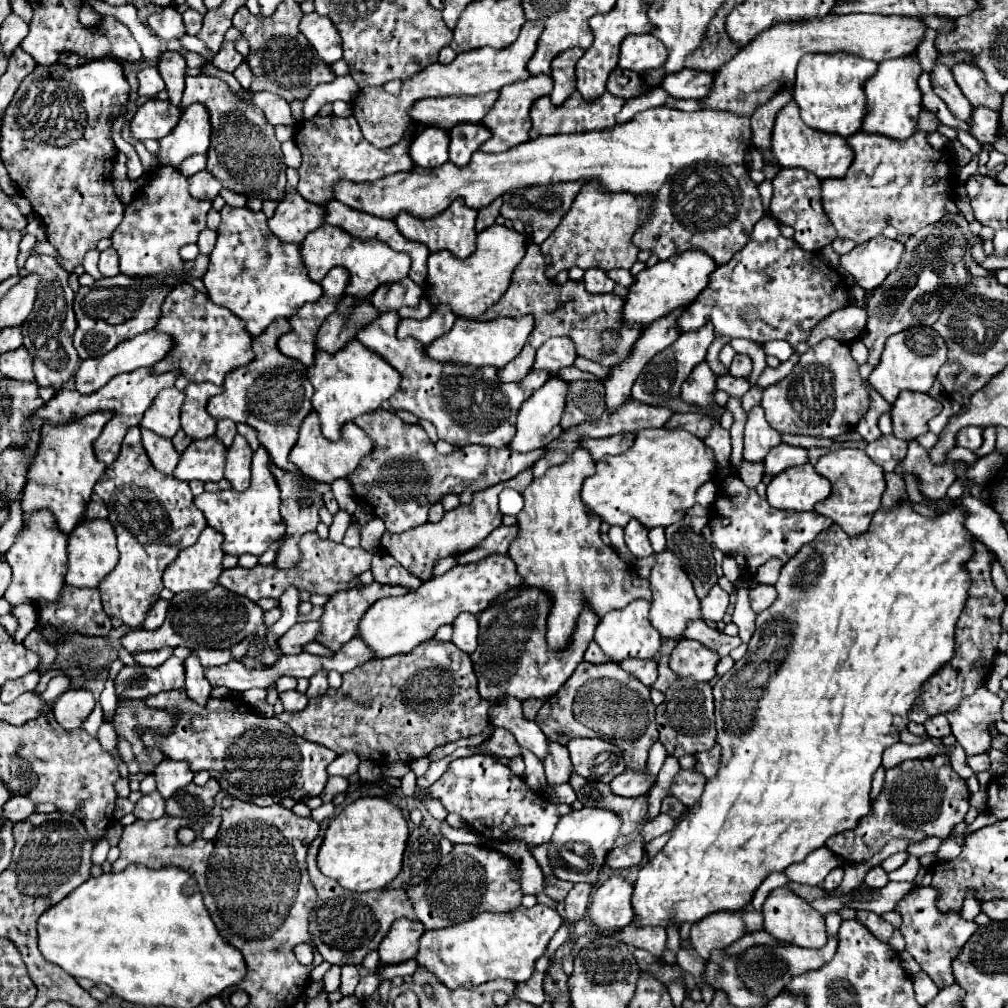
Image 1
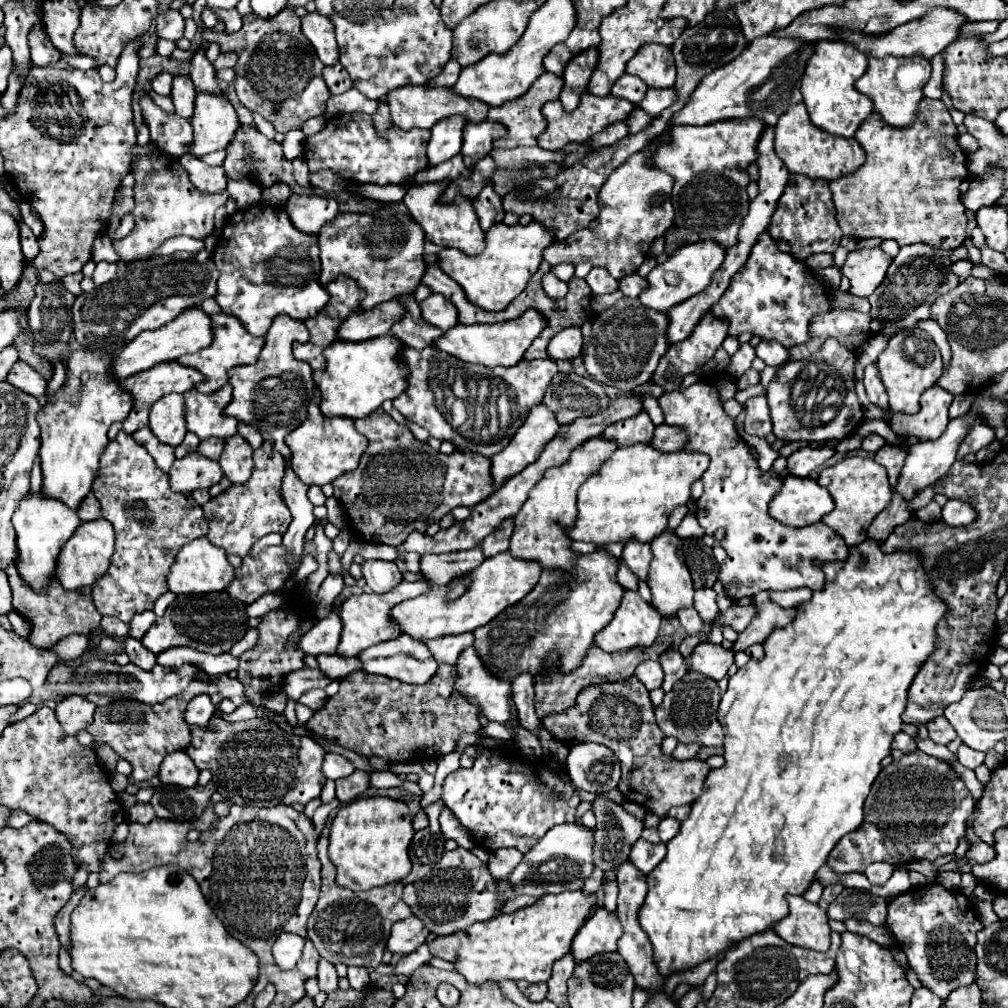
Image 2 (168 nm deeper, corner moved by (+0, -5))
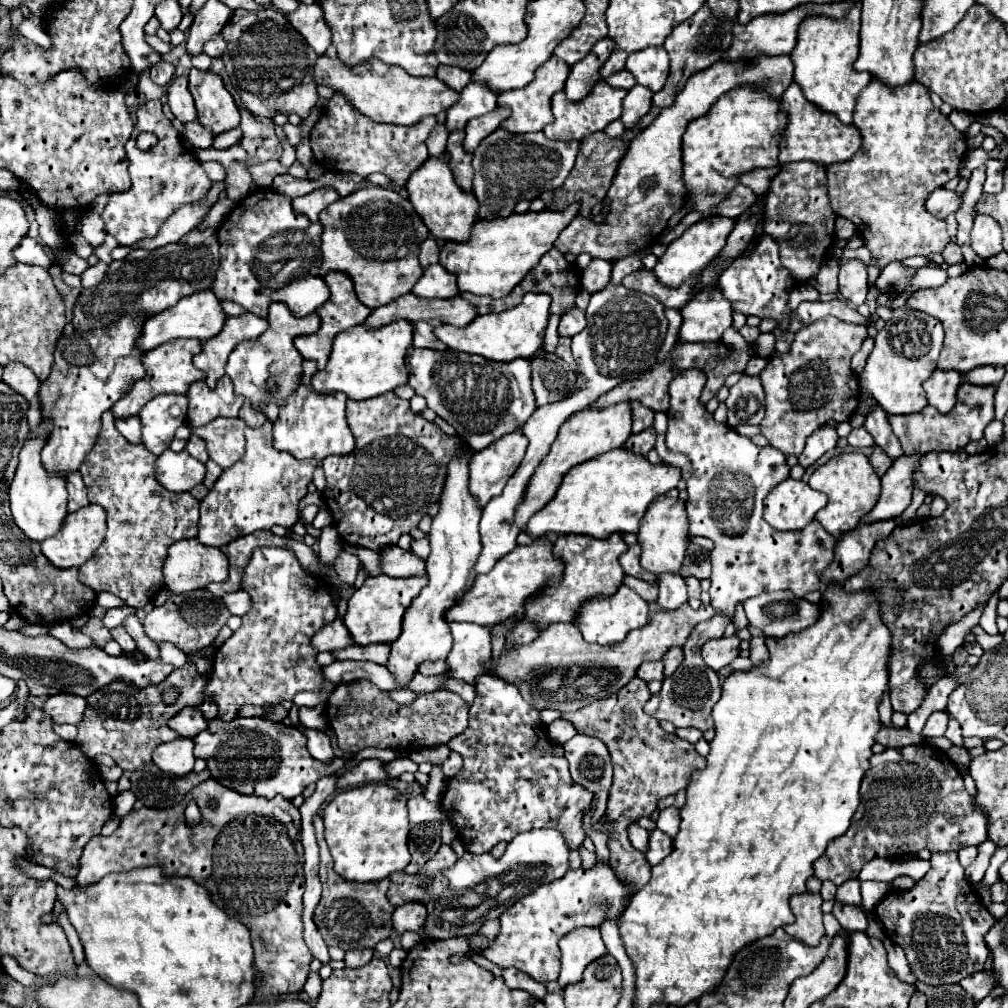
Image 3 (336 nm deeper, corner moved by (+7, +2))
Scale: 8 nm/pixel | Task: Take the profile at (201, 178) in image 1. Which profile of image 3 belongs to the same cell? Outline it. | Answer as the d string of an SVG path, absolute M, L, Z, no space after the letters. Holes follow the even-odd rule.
M206 162L206 164L202 164L202 168L204 168L204 172L208 174L208 178L212 182L218 182L218 180L226 178L226 172L224 172L224 168L218 162Z

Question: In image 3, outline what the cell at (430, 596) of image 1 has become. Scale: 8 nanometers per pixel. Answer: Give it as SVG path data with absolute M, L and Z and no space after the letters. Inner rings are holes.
M534 540L528 546L518 544L512 552L502 556L488 574L478 574L472 588L452 608L446 610L444 618L448 622L472 622L472 624L480 624L480 626L494 626L494 624L500 624L502 620L522 614L522 604L528 596L532 596L538 588L542 588L542 584L554 582L554 580L558 580L558 576L562 576L562 564L558 564L558 560L554 560L550 548L552 548L552 542L546 542L546 540Z

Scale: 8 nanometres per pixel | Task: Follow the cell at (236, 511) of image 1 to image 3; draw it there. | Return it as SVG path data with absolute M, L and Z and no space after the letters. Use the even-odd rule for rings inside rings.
M264 422L256 430L248 428L244 458L232 468L226 468L208 496L200 502L198 540L204 546L222 548L240 536L268 530L274 524L286 528L294 526L298 520L298 502L306 496L306 486L312 482L314 468L314 460L298 462L294 456L274 448L272 422Z

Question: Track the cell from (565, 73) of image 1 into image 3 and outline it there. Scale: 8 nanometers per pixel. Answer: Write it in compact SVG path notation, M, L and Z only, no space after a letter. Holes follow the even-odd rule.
M602 38L586 54L584 60L580 60L570 68L570 74L564 86L564 94L568 100L572 102L582 100L590 92L590 86L598 82L598 68L606 62L606 56L610 56L610 48L614 48L614 44L610 44L610 38Z

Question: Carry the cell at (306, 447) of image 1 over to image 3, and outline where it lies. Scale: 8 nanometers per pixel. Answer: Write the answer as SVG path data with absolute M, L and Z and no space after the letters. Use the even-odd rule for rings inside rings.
M304 362L304 374L298 390L282 406L278 422L274 424L274 448L290 452L296 460L324 460L328 456L346 456L354 452L356 438L346 422L346 396L322 396L314 392L310 378L316 372L314 362Z

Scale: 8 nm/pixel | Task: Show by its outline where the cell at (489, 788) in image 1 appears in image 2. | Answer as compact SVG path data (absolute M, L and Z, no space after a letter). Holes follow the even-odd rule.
M481 747L471 769L457 769L455 773L447 775L443 783L441 799L453 811L453 815L461 821L465 829L473 835L473 841L479 847L489 851L497 851L501 847L515 847L521 853L527 853L553 825L559 823L573 823L577 805L581 803L579 793L569 783L567 775L553 775L545 763L531 763L521 761L519 757L509 757L501 749Z

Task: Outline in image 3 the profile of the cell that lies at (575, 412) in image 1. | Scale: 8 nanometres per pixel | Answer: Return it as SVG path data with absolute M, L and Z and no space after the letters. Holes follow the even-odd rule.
M538 352L532 358L532 388L536 406L560 402L572 394L576 386L576 372L556 354Z

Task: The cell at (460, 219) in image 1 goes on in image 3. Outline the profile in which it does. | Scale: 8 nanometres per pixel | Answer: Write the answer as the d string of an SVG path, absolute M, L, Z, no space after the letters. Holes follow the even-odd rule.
M448 154L438 156L438 160L426 160L416 172L412 172L406 182L406 192L410 204L418 216L422 216L426 228L434 238L452 242L470 240L472 228L478 222L478 200L474 194L466 194L456 186L454 176L448 168Z

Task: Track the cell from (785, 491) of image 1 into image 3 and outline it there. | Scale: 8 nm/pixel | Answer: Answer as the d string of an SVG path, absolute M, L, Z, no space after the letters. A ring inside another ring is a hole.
M786 478L766 496L764 520L778 530L802 530L826 504L826 494L810 488L802 480Z

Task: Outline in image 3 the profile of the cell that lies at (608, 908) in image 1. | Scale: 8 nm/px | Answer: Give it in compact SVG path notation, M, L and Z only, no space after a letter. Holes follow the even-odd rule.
M576 928L560 940L562 950L562 968L558 976L558 984L564 988L582 980L582 972L586 964L606 954L606 946L602 942L600 928Z

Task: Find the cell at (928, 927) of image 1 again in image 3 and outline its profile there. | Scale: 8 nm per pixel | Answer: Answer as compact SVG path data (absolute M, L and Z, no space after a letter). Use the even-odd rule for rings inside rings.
M934 852L930 862L932 868L928 874L922 880L918 880L912 890L892 890L890 896L886 896L886 900L882 900L876 906L876 916L884 924L888 938L894 944L900 944L902 950L906 952L906 958L910 962L916 980L930 986L958 984L958 980L962 980L964 976L970 976L984 968L984 962L990 956L984 944L984 934L990 930L996 918L992 918L988 910L978 902L978 896L974 894L970 882L966 880L964 868L960 866L956 852Z

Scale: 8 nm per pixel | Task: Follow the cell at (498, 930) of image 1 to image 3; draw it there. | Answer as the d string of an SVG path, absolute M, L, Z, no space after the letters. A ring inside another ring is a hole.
M596 864L590 870L568 870L562 880L536 888L532 894L524 896L502 912L498 918L498 936L486 948L482 948L480 954L500 968L518 968L542 984L552 982L560 972L560 938L574 928L600 926L606 918L618 918L624 910L624 896L628 896L628 888L608 866Z

